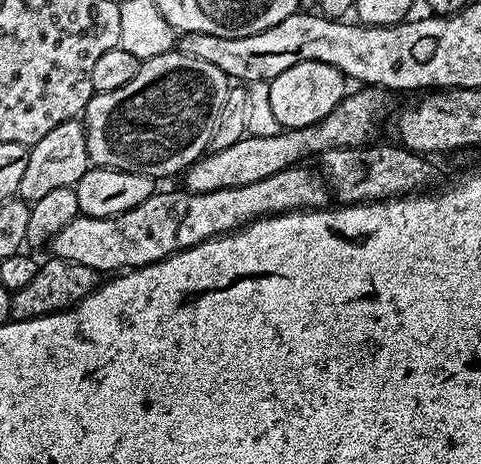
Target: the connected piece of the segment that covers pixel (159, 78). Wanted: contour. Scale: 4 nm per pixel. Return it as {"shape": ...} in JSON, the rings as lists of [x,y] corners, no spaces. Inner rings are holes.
{"shape":[[[172,50],[144,60],[133,82],[125,82],[121,90],[96,92],[87,103],[87,110],[81,117],[87,129],[87,159],[97,168],[115,168],[118,172],[136,172],[152,178],[182,173],[208,151],[228,91],[226,74],[201,58],[189,58],[189,54]]]}

